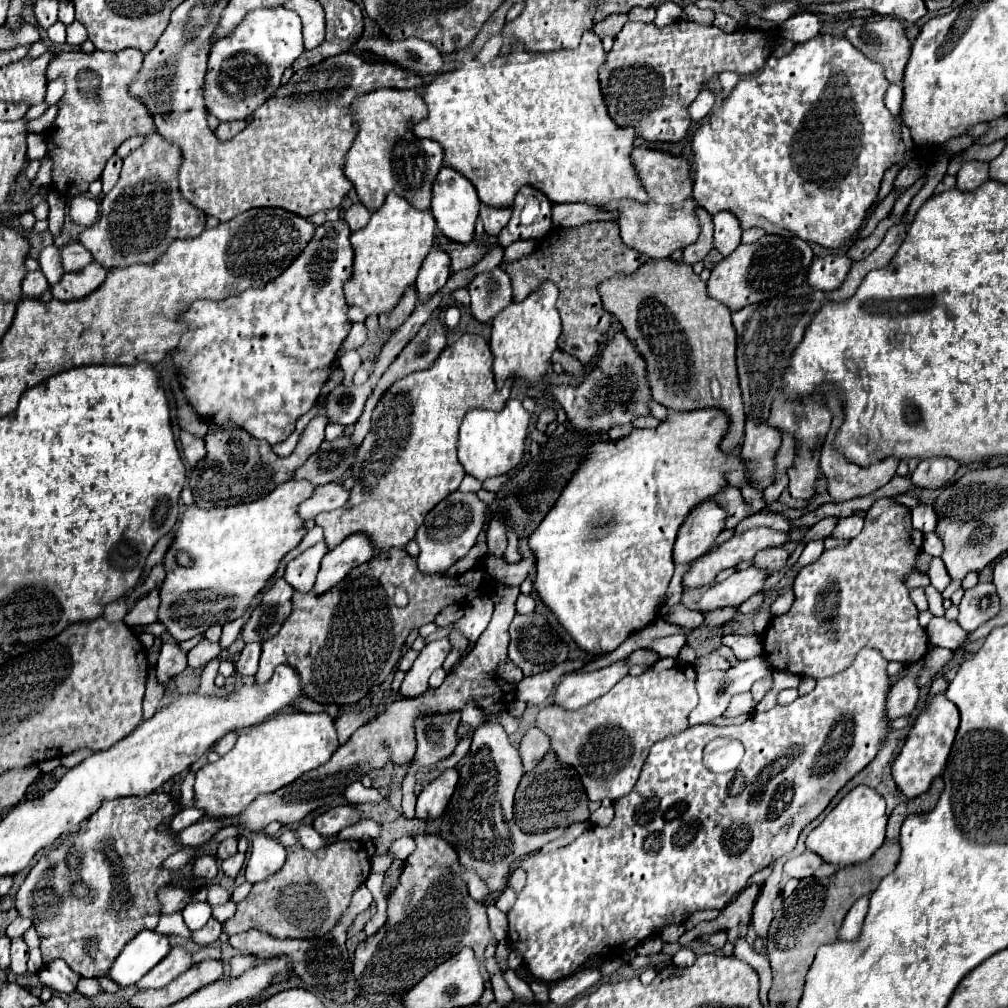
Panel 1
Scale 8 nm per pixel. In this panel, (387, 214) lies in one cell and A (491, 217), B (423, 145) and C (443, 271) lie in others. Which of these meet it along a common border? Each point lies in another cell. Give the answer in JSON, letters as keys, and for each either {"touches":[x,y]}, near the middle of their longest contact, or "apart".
{"A":"apart","B":{"touches":[401,197]},"C":{"touches":[423,260]}}

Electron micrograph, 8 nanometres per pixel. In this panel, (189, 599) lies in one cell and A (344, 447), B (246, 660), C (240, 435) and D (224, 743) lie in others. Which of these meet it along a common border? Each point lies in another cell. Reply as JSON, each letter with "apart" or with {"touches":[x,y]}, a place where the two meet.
{"A":{"touches":[304,480]},"B":"apart","C":{"touches":[243,502]},"D":"apart"}

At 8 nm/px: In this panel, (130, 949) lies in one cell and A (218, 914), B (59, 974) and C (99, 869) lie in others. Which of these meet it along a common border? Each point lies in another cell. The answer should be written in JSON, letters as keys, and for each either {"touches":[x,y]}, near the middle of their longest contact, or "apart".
{"A":"apart","B":"apart","C":{"touches":[124,945]}}

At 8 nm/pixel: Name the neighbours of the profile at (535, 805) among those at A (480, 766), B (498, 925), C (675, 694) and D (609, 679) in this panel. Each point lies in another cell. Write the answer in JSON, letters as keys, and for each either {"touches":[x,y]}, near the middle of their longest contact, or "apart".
{"A":{"touches":[513,813]},"B":"apart","C":{"touches":[575,771]},"D":"apart"}

